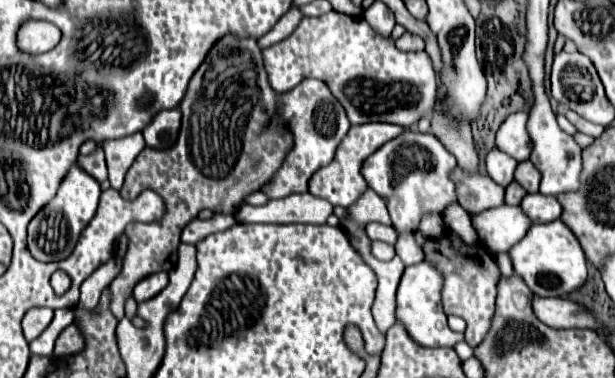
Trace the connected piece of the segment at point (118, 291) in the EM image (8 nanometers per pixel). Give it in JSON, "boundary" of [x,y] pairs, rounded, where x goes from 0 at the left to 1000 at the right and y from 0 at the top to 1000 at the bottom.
{"boundary":[[[364,95],[364,106],[354,106],[354,116],[348,116],[348,127],[338,138],[335,164],[312,201],[306,222],[306,243],[293,275],[296,339],[289,376],[276,397],[237,392],[218,423],[215,444],[205,460],[205,481],[195,503],[195,513],[205,529],[218,529],[234,503],[250,503],[267,529],[270,561],[254,587],[244,593],[215,587],[205,598],[205,624],[211,635],[211,651],[202,677],[198,720],[179,751],[179,772],[182,772],[179,815],[185,836],[192,836],[192,847],[202,841],[205,788],[215,783],[215,762],[228,741],[263,714],[276,720],[286,704],[289,688],[286,656],[293,640],[293,614],[312,577],[322,571],[325,556],[338,550],[345,561],[380,566],[393,540],[393,524],[429,492],[429,481],[436,481],[442,460],[455,444],[465,402],[475,392],[475,360],[452,328],[449,286],[452,286],[452,249],[442,243],[436,222],[436,201],[426,169],[426,132],[420,127],[420,111],[410,101],[387,106],[380,95]]]}

